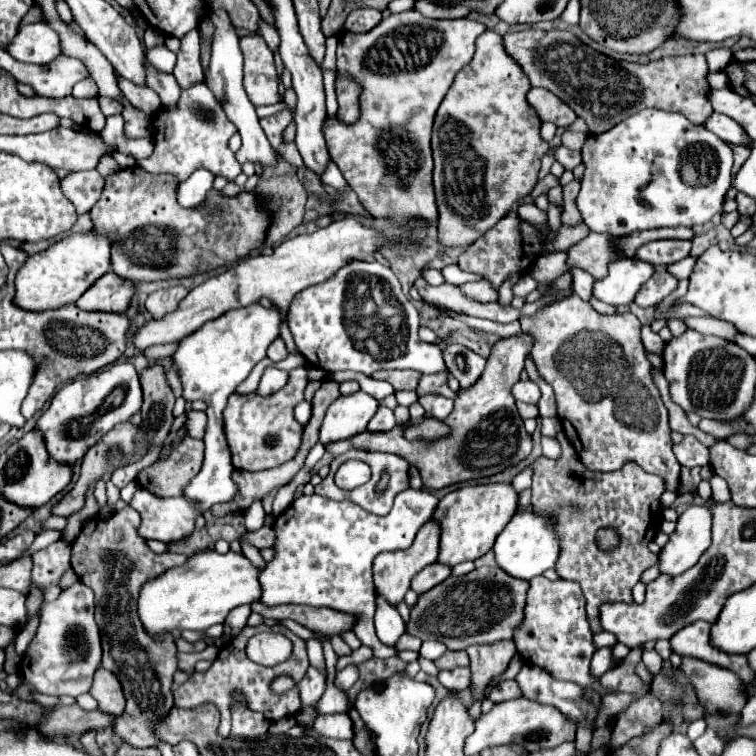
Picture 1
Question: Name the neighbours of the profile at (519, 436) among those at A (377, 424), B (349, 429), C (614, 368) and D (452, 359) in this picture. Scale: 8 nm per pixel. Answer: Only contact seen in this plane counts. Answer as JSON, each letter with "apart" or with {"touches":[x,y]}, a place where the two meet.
{"A":{"touches":[380,431]},"B":{"touches":[346,437]},"C":{"touches":[531,337]},"D":{"touches":[477,378]}}

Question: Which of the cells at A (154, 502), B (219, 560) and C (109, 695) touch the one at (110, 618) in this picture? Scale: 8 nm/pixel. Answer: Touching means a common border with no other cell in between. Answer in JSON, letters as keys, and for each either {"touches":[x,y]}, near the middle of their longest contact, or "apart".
{"A":{"touches":[140,521]},"B":{"touches":[137,600]},"C":{"touches":[121,687]}}

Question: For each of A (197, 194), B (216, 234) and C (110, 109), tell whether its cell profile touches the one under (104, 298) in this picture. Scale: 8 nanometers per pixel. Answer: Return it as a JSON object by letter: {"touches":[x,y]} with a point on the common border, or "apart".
{"A":"apart","B":{"touches":[121,276]},"C":"apart"}

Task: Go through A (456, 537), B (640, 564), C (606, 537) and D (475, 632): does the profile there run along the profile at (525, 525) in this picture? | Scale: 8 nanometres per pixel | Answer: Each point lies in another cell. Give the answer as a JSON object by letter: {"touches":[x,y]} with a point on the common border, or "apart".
{"A":{"touches":[502,529]},"B":{"touches":[553,530]},"C":"apart","D":{"touches":[511,575]}}

